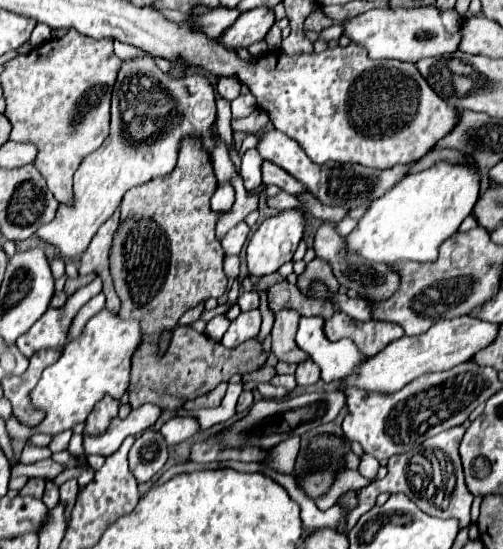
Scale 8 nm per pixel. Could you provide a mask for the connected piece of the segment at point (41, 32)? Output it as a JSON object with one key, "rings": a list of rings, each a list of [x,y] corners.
{"rings":[[[38,23],[34,30],[32,31],[32,34],[29,39],[29,43],[33,48],[36,48],[38,46],[41,46],[42,44],[48,42],[51,37],[51,28],[42,23]]]}

